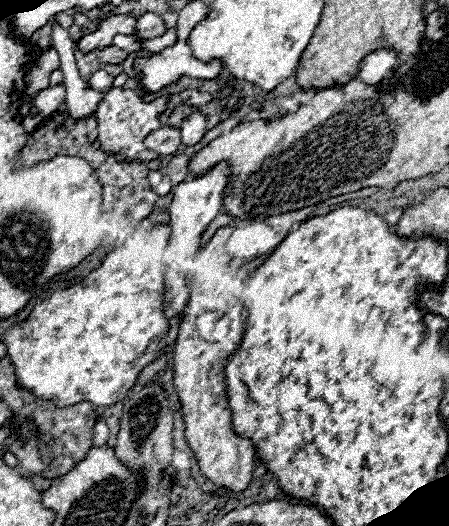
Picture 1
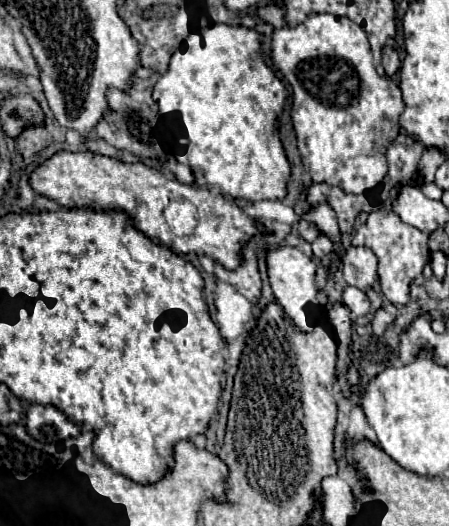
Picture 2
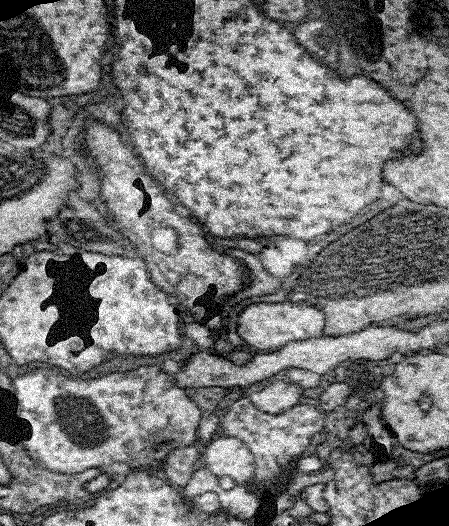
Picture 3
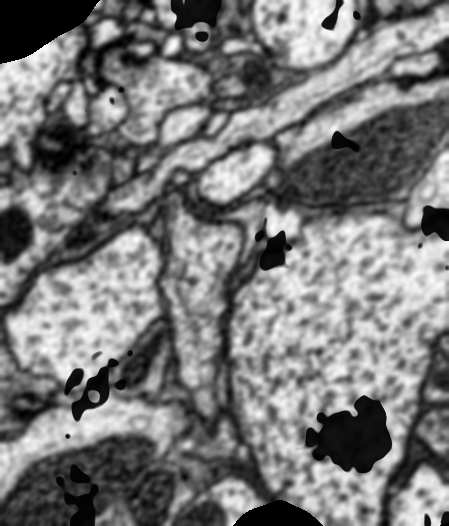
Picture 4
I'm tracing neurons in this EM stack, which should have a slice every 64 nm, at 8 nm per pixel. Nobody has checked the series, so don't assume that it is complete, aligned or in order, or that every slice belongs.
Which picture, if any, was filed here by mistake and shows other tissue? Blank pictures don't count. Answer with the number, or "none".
none

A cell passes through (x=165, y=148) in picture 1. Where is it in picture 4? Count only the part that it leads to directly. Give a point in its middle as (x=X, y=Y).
(x=179, y=125)

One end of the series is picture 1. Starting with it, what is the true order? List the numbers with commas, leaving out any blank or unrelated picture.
1, 2, 3, 4

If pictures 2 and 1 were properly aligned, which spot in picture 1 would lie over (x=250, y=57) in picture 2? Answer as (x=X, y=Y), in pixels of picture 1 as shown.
(x=35, y=336)

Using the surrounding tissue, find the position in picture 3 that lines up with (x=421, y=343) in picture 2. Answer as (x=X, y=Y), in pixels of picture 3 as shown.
(x=363, y=423)

